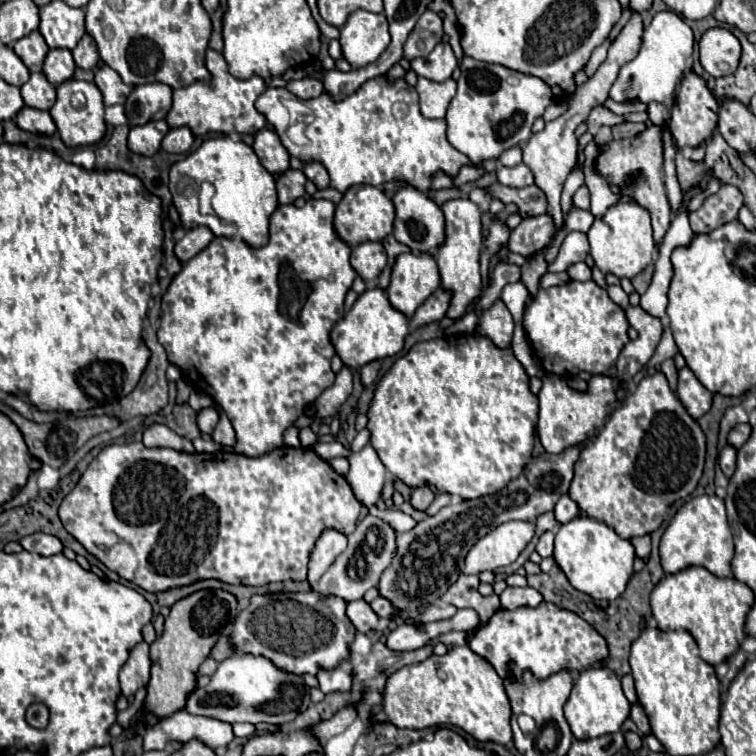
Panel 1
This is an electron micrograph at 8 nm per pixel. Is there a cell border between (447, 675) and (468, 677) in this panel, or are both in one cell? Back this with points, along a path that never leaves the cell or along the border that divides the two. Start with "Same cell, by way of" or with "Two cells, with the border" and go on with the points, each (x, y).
Same cell, by way of (467, 676)

